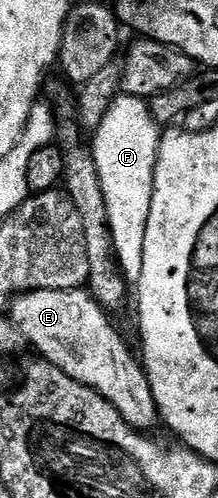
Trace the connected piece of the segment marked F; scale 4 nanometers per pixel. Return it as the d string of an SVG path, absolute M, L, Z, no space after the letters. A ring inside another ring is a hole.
M118 96L112 101L102 124L91 135L90 149L94 164L98 164L102 196L106 198L112 247L121 272L132 284L139 282L142 276L144 224L150 220L156 153L161 137L161 127L152 118L149 103L143 98L127 96Z

